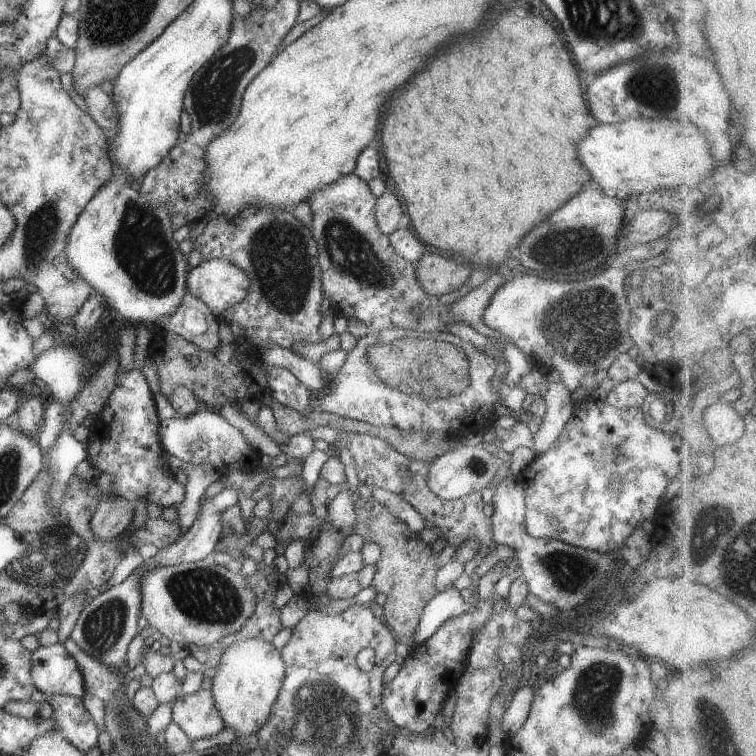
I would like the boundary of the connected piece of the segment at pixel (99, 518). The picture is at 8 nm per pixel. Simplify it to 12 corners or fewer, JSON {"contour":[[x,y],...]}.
{"contour":[[116,497],[101,502],[90,530],[116,540],[132,524],[134,504]]}

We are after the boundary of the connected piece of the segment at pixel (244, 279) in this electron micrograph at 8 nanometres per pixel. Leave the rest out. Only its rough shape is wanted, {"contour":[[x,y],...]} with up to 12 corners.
{"contour":[[226,259],[190,267],[187,288],[219,319],[248,296],[250,277]]}

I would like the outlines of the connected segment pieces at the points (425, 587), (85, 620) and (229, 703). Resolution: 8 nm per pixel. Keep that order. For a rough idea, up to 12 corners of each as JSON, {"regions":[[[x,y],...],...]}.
{"regions":[[[374,497],[354,535],[378,544],[382,621],[410,646],[438,594],[440,553]],[[138,567],[83,607],[71,638],[114,672],[138,635]],[[266,640],[222,652],[211,692],[224,726],[256,735],[286,664]]]}

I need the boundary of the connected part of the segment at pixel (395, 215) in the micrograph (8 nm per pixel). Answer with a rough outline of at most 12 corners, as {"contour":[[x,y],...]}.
{"contour":[[386,191],[377,198],[378,228],[390,236],[406,222],[399,196]]}

